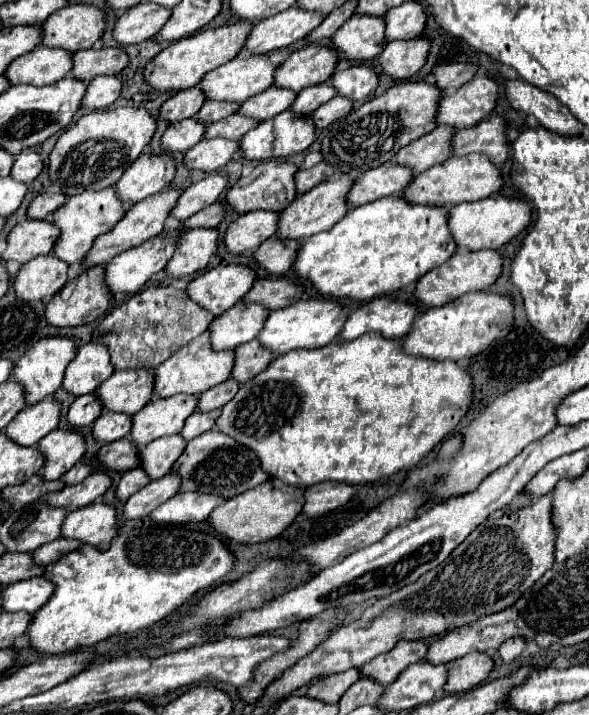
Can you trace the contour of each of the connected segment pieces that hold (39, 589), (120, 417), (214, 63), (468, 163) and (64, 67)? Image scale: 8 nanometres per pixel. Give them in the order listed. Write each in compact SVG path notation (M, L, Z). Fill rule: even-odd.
M43 576L21 580L3 588L3 610L25 610L33 614L37 612L37 608L41 608L41 604L45 604L45 600L49 600L51 594L53 584L49 584L49 580L45 580Z
M103 412L103 416L99 416L95 420L95 426L93 426L93 436L99 440L99 442L115 442L115 440L121 440L129 434L129 428L131 428L131 422L133 422L133 416L129 414L123 414L123 412Z
M243 20L243 22L235 22L235 24L225 24L221 28L199 30L191 36L181 38L155 56L155 60L145 68L145 80L163 92L193 88L193 86L201 84L201 80L207 72L233 60L241 52L241 48L245 46L245 36L249 36L249 28L253 28L253 22Z
M469 154L469 156L453 156L421 174L415 176L415 180L405 188L403 196L411 200L413 204L435 204L453 208L461 202L475 202L479 198L487 198L491 194L497 194L503 188L503 174L501 168L495 166L489 156L485 154Z
M37 46L19 56L5 72L11 84L47 86L65 78L73 68L73 52L61 48Z

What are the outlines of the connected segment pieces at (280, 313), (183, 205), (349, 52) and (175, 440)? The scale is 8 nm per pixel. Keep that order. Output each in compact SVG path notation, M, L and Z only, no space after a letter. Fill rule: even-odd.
M319 298L299 300L287 308L273 310L257 338L265 348L271 348L275 356L281 356L297 348L323 348L339 338L345 320L347 320L345 306L337 300L319 300Z
M211 174L203 178L197 184L191 184L183 196L179 198L177 206L171 210L171 218L183 222L189 216L197 214L201 208L217 202L221 198L221 192L229 188L229 176L227 174Z
M355 14L333 36L333 48L341 56L361 62L377 58L385 44L385 18L379 16Z
M177 434L177 436L165 436L161 440L153 440L149 442L143 450L141 450L141 468L153 478L163 478L165 474L169 474L169 470L173 468L173 464L177 462L177 458L181 456L181 452L185 450L187 440Z

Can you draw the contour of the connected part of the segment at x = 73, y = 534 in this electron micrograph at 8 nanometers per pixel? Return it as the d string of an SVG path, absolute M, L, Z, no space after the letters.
M93 502L89 506L73 510L63 522L63 536L93 544L99 550L109 548L113 536L117 536L117 530L117 512L105 502Z

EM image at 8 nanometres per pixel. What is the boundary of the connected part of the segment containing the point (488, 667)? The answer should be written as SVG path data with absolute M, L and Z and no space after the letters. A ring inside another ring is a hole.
M469 652L447 664L447 694L463 694L481 684L493 670L493 660L481 652Z

